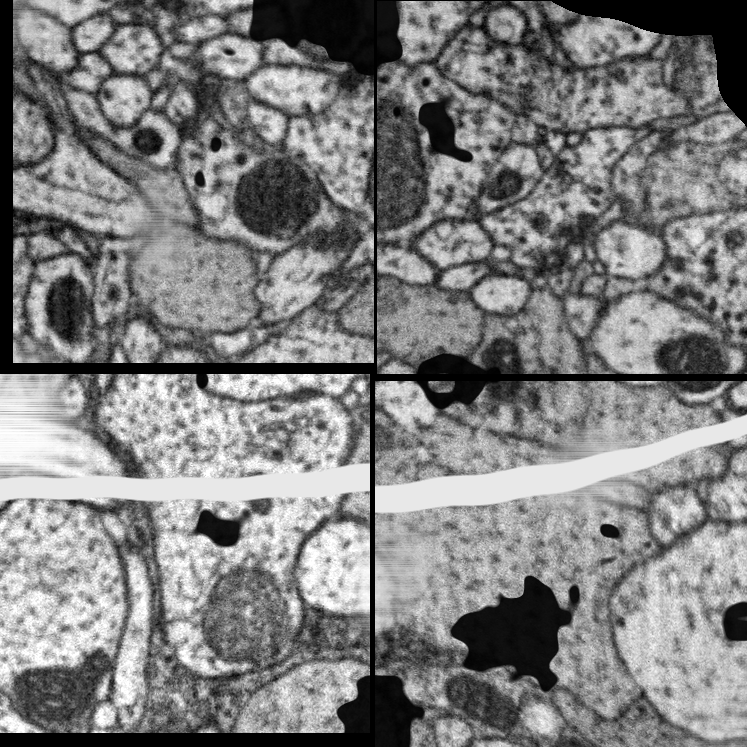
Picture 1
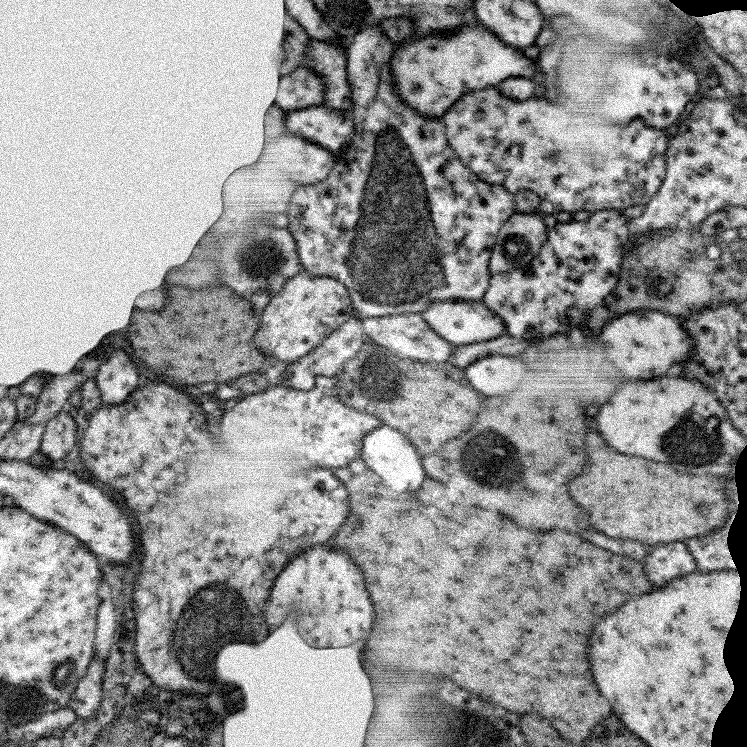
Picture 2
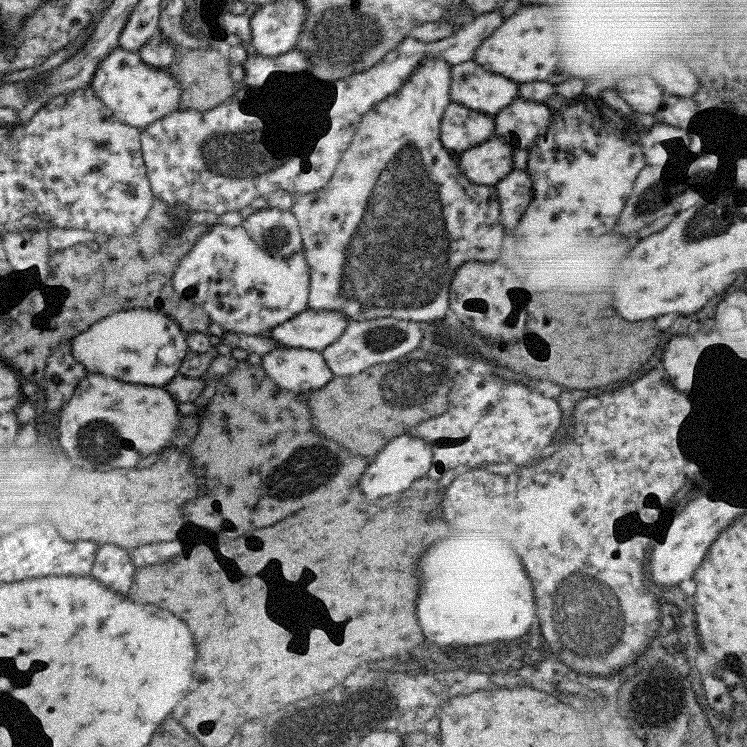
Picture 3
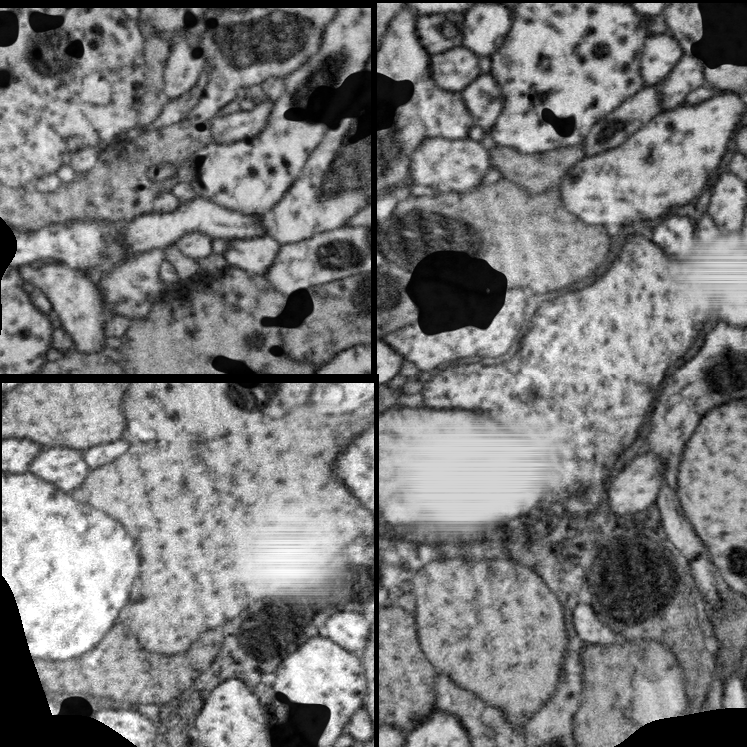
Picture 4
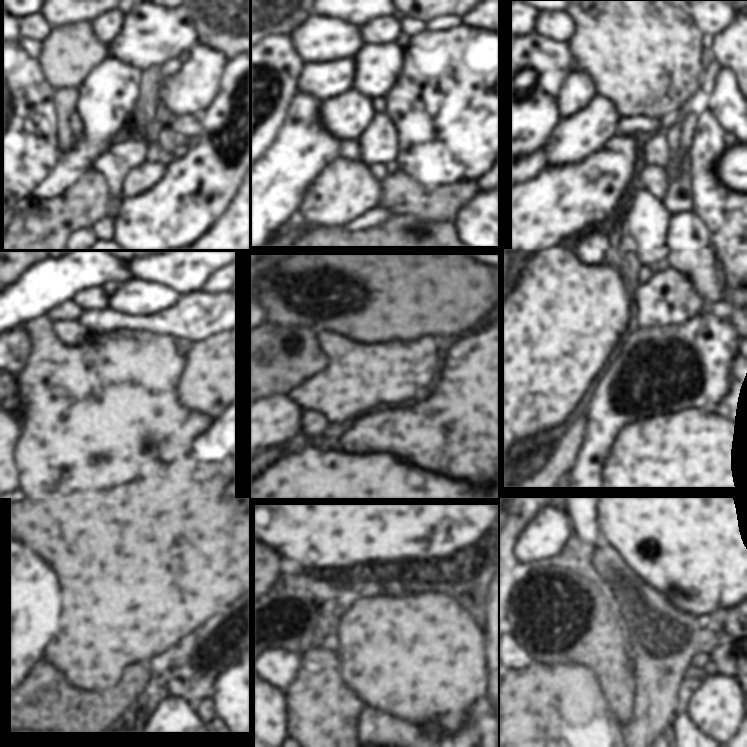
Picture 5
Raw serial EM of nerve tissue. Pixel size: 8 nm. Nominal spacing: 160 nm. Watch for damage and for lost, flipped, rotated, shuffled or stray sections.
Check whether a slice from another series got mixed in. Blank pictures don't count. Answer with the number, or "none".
none

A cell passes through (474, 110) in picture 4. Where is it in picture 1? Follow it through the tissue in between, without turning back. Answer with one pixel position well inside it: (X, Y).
(269, 124)

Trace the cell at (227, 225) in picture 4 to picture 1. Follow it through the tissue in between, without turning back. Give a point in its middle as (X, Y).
(446, 243)

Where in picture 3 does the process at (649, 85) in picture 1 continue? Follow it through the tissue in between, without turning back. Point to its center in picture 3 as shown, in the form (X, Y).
(219, 161)

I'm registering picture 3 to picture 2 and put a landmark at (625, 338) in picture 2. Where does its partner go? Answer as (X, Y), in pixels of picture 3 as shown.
(174, 340)

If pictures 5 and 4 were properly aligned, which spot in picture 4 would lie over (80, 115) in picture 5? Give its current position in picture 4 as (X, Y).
(165, 66)

